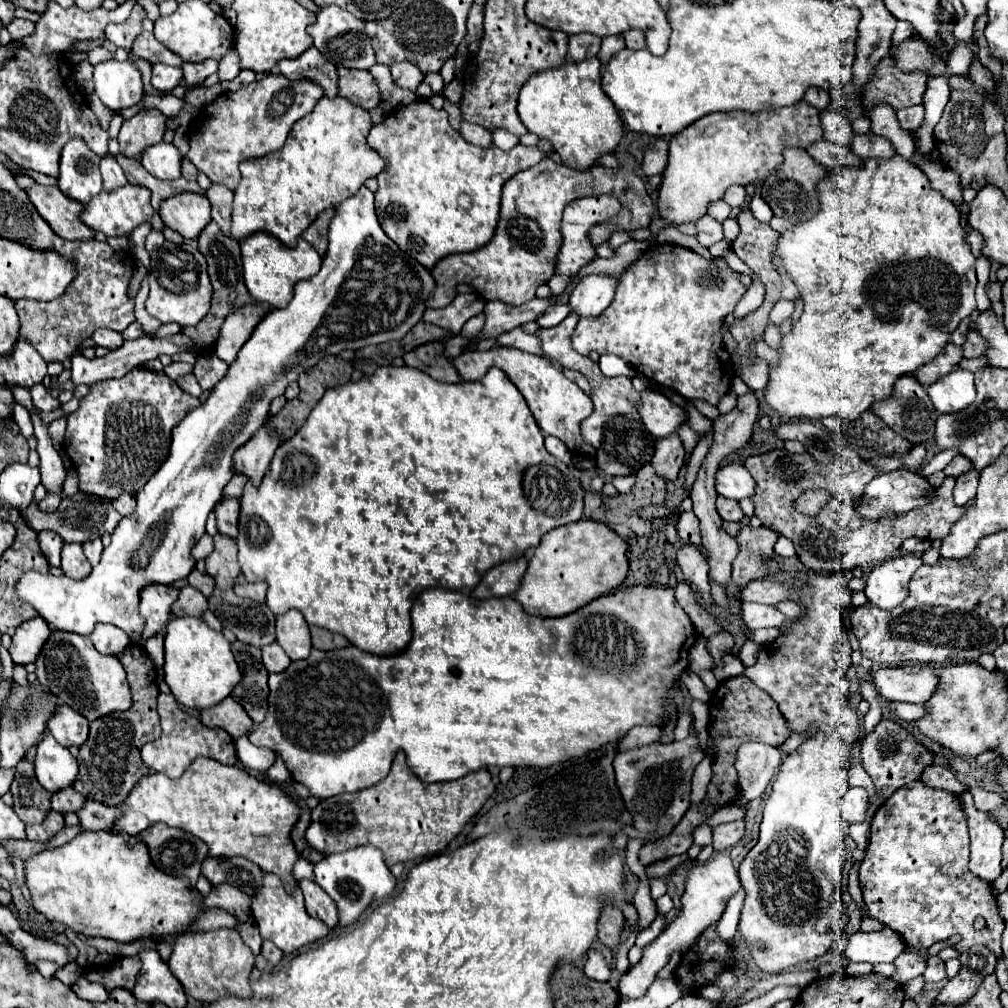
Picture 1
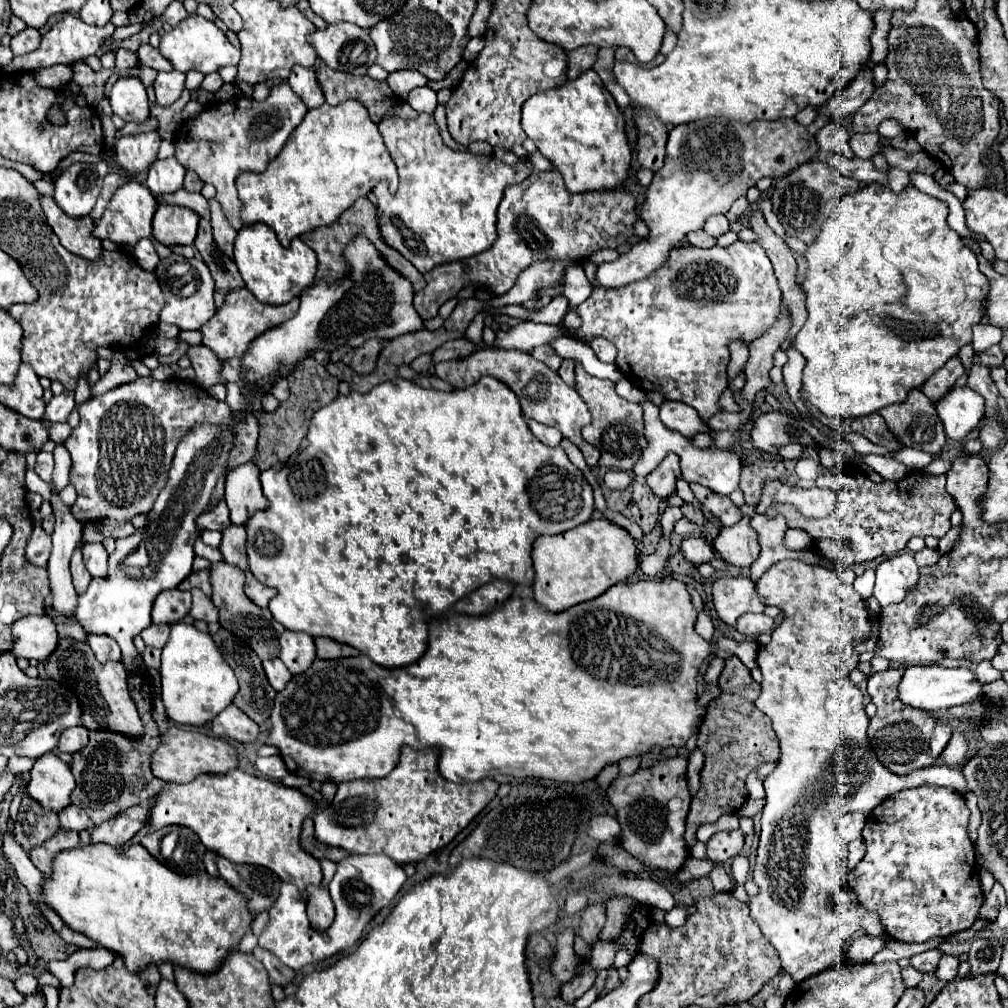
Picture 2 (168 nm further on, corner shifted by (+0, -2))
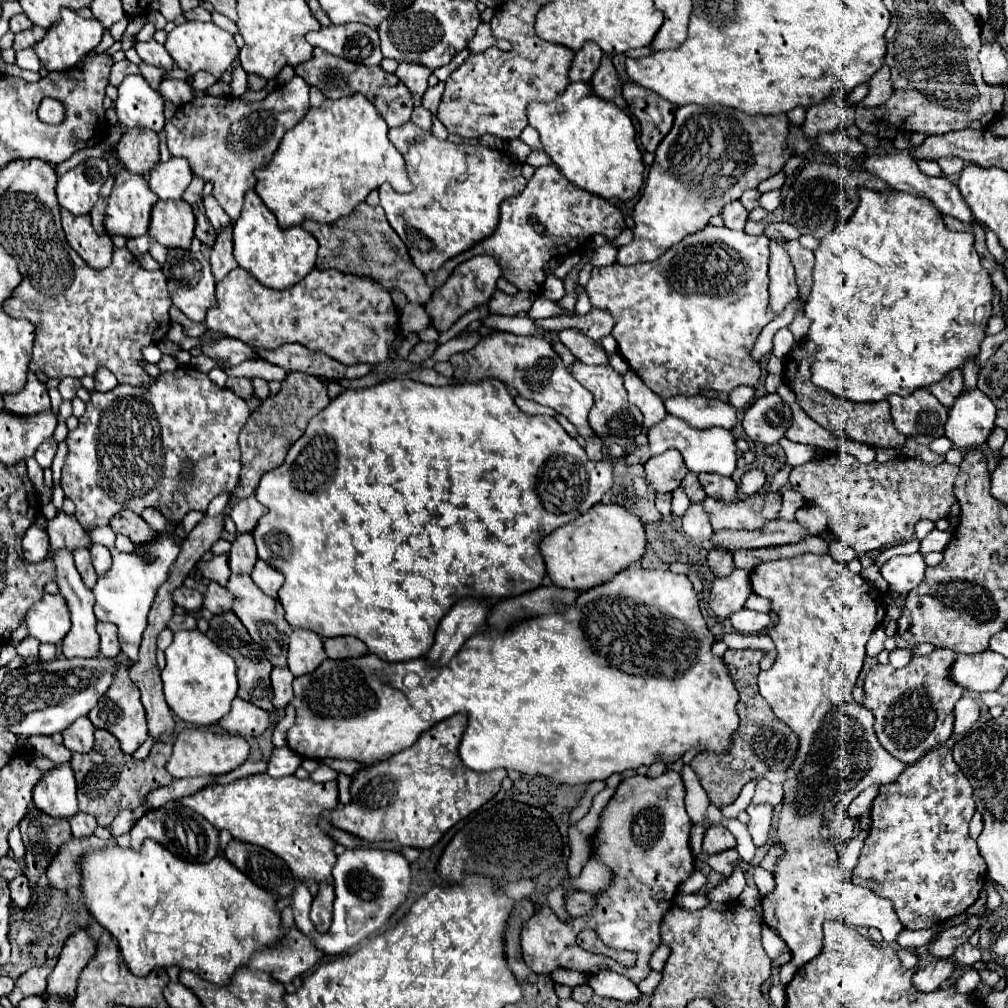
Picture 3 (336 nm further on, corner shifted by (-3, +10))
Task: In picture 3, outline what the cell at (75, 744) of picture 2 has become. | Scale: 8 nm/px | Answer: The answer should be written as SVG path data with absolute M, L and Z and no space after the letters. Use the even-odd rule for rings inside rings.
M77 718L67 730L63 730L63 744L71 752L87 752L93 746L93 732L95 726L89 718Z

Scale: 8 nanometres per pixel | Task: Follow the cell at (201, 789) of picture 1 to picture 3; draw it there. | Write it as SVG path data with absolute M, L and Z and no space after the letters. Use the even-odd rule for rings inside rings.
M267 772L239 778L231 784L209 784L181 802L197 810L217 830L229 830L235 840L263 846L283 858L291 874L315 888L317 882L333 884L331 870L335 866L335 842L317 826L323 810L337 808L337 782L317 784L313 780L299 780L297 776L273 778Z

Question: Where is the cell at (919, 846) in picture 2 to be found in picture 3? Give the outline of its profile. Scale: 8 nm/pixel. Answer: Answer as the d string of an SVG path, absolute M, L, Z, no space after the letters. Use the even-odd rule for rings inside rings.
M951 748L927 752L895 782L879 788L871 808L871 832L853 870L853 882L891 900L909 930L933 928L963 914L987 882L987 866L969 836L973 812L973 788L953 762Z

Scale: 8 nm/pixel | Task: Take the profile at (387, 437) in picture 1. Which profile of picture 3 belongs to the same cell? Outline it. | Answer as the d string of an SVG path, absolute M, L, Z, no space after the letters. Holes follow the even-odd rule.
M405 376L371 388L347 388L311 418L305 434L291 446L285 462L267 472L255 490L259 502L263 502L269 512L257 522L253 536L259 558L285 576L285 584L279 590L279 602L283 604L285 618L291 626L311 628L321 638L355 636L363 640L375 656L387 662L405 662L429 652L441 618L459 598L503 598L537 588L545 576L545 562L539 552L541 538L599 504L603 494L611 492L613 484L613 464L607 460L591 462L579 442L573 440L555 418L521 412L501 380L485 378L469 384L435 388Z

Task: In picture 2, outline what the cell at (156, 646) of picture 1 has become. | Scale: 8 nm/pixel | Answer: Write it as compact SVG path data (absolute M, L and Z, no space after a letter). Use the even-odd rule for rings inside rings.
M150 624L140 636L142 636L142 640L146 642L146 646L162 648L162 646L168 642L168 634L170 634L170 626L168 626L168 624L162 624L162 626Z

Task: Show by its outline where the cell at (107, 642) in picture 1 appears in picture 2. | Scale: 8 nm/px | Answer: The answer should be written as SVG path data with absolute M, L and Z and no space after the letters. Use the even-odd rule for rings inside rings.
M90 634L88 636L88 644L96 656L98 662L108 662L108 660L120 660L120 648L116 646L116 642L108 636L96 636Z

